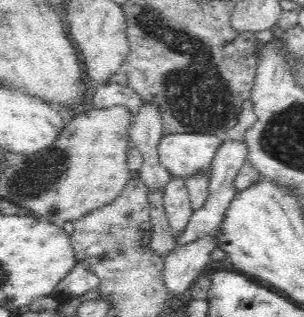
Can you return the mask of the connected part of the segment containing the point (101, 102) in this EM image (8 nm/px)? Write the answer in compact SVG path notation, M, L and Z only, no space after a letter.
M107 83L95 87L91 102L95 109L106 109L112 106L127 107L134 114L142 107L142 100L133 89L117 83Z

